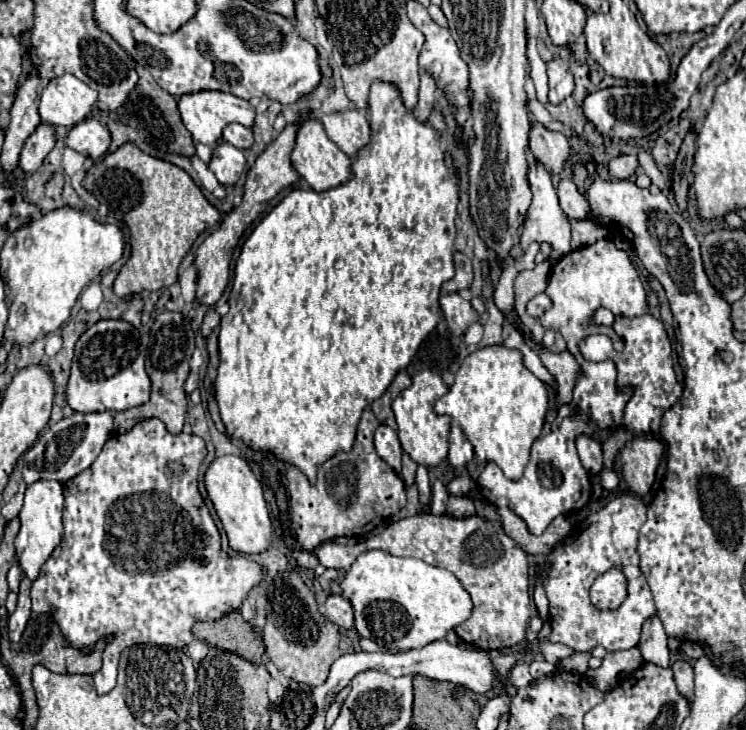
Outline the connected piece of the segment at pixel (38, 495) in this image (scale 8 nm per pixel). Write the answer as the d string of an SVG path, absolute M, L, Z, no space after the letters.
M39 480L27 488L25 504L19 514L21 530L15 538L15 548L17 548L17 558L21 562L21 568L31 580L39 576L41 566L45 564L45 560L51 556L51 552L59 546L63 538L61 510L63 510L63 488L57 480Z

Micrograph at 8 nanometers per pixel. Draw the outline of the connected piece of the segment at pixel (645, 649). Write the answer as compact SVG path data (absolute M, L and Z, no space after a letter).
M651 616L647 624L643 624L641 642L639 642L641 654L647 662L659 664L663 668L669 666L669 648L667 648L667 634L663 630L663 624L657 616Z

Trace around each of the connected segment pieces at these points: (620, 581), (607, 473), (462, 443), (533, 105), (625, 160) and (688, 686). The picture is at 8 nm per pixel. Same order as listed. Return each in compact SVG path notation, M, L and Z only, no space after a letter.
M611 568L599 576L591 586L591 602L595 608L619 608L627 596L627 580L619 568Z
M601 470L599 478L601 478L601 486L607 488L607 490L617 488L617 484L619 484L619 478L617 478L617 474L613 470Z
M453 422L451 432L449 432L449 456L447 456L447 462L449 462L451 470L463 468L463 466L467 465L473 457L473 446L466 439L465 434L461 432L461 428Z
M529 98L529 100L527 100L527 108L529 108L531 116L533 116L537 122L545 124L549 130L563 130L563 124L559 124L557 120L553 120L551 114L545 110L545 106L543 106L537 98Z
M621 154L609 162L609 174L611 178L617 178L617 180L631 178L637 170L639 170L639 160L633 154Z
M675 660L671 664L671 670L675 674L675 684L679 688L679 692L693 700L693 666L687 660Z

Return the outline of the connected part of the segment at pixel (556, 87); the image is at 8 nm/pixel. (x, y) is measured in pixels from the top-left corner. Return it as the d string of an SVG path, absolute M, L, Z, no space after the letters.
M553 58L551 62L547 62L547 76L549 76L549 102L557 104L573 92L573 76L565 60Z

